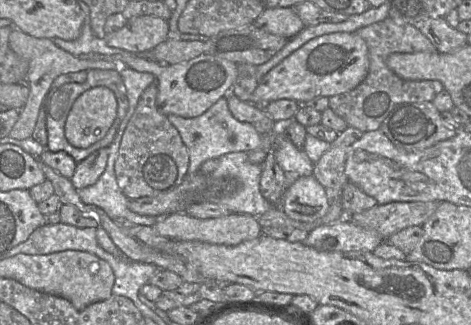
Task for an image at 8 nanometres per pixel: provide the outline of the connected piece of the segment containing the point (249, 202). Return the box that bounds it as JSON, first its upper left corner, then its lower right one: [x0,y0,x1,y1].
[209,152,273,217]

